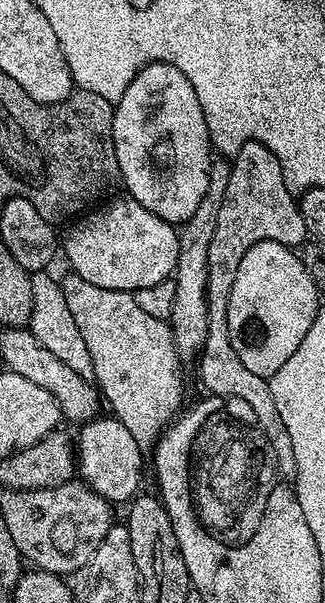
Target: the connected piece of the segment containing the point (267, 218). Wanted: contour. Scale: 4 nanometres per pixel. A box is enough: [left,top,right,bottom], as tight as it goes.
[196,140,308,478]

